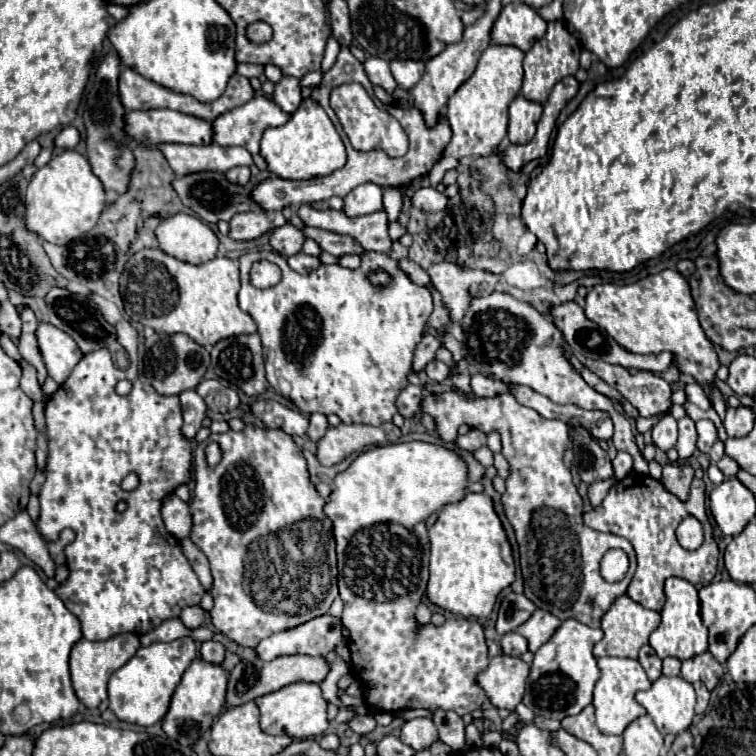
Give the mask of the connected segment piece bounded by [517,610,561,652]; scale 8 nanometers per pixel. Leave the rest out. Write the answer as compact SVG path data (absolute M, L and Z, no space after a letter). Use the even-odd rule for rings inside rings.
M537 610L525 624L521 624L517 628L517 632L527 638L529 650L537 652L555 634L559 624L561 624L561 620L557 616L553 616L551 612Z

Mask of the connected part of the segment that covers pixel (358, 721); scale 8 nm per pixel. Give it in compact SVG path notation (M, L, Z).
M367 716L367 718L353 718L353 720L347 722L347 724L349 724L349 728L351 728L353 732L357 732L357 734L367 734L367 732L371 732L371 730L377 726L377 722L375 722L373 716Z

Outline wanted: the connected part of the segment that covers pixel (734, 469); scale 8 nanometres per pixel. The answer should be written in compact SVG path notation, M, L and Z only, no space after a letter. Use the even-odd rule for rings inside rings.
M725 456L725 458L721 458L719 462L717 462L717 466L719 466L719 470L727 476L727 478L733 478L737 472L739 472L739 466L737 466L737 462L735 460L731 460L729 456Z

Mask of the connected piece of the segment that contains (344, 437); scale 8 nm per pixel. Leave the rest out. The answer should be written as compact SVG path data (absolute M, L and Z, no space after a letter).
M387 422L383 426L366 424L339 424L331 426L317 442L317 460L323 466L339 464L353 452L361 452L368 446L397 443L401 430Z

